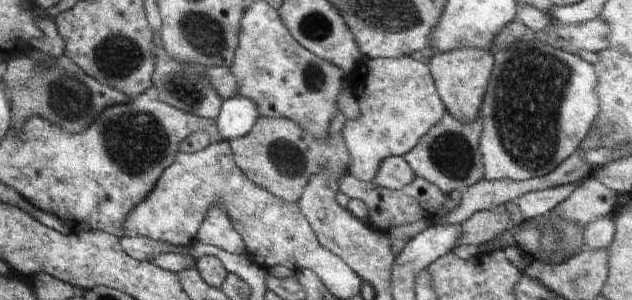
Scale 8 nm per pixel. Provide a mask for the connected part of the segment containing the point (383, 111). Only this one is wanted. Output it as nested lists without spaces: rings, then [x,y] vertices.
[[[409,56],[364,58],[354,72],[350,90],[357,100],[360,116],[355,121],[347,119],[343,128],[345,147],[351,158],[347,172],[367,183],[376,176],[382,160],[410,152],[447,112],[429,66]]]

